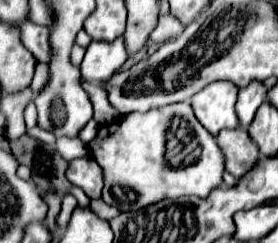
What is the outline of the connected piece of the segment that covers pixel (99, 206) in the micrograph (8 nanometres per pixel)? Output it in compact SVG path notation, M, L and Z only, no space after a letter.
M92 199L92 201L90 201L90 207L92 207L92 211L96 211L96 215L98 215L100 219L104 219L104 221L110 221L110 219L114 219L114 215L116 215L116 217L120 215L116 207L106 205L102 199Z

